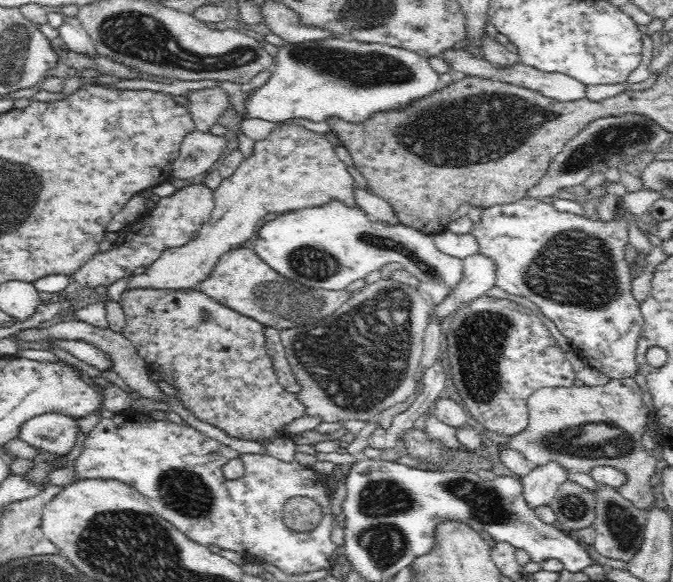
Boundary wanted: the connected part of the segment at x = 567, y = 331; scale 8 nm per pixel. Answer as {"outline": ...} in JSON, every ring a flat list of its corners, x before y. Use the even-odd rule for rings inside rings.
{"outline":[[526,197,518,202,512,202,512,204,496,204,496,206,488,206,488,208,482,208,480,212,480,222,472,222,472,237,476,239,478,243,478,253,484,257,488,257,492,263,494,263,494,286,506,290,514,296,521,296,528,298,530,302,533,302,540,310,540,315,547,320,553,330,559,336,560,340,565,342,566,345,573,349,586,363,591,367,599,370,611,376,612,378,635,378,637,379,636,370,639,368,639,364,636,361,636,349,639,338,640,330,646,328,642,318,639,318,638,314,638,301,634,298,631,292,631,283,633,276,631,275,630,263,625,259,625,245,629,243,629,226,626,220,622,217,618,219,618,222,604,222,592,220,583,217,581,213,566,213,556,210,551,204,550,200,537,199,535,197]]}

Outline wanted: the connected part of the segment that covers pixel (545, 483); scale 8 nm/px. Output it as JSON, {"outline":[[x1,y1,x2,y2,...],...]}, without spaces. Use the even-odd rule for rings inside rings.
{"outline":[[550,462,537,466,534,471,524,476,518,476,526,505,533,509,546,505,554,492,567,482,567,472,560,464]]}

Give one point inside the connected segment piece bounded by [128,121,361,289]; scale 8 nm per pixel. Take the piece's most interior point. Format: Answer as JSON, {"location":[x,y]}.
{"location":[294,168]}

